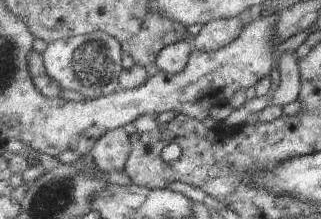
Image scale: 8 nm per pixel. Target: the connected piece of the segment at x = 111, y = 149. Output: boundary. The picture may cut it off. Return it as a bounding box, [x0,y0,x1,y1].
[91,127,132,173]

